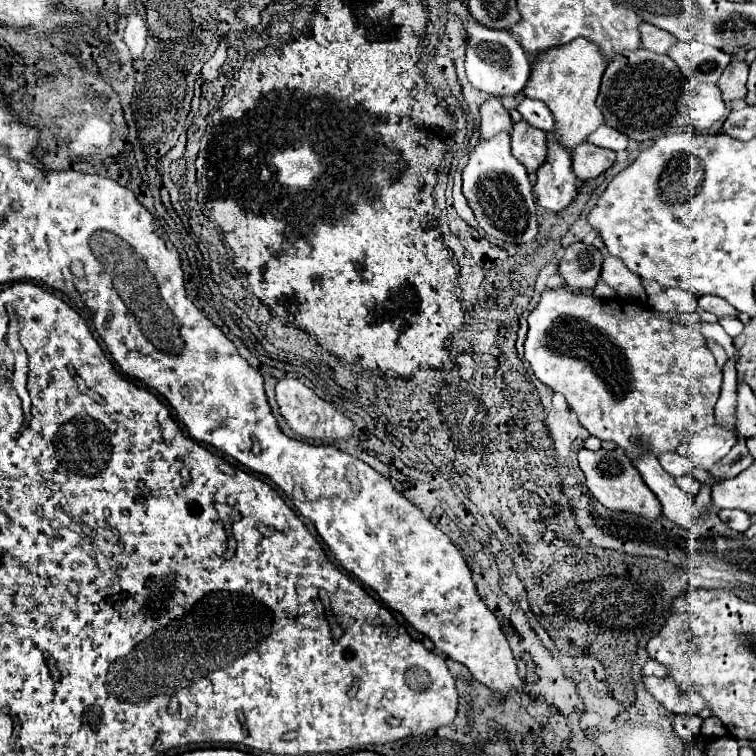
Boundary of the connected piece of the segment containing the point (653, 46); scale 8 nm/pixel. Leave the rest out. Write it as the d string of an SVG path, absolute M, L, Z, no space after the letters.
M642 24L640 34L642 34L642 46L656 54L666 54L668 48L676 44L676 38L670 32L664 32L662 28L656 28L652 24Z

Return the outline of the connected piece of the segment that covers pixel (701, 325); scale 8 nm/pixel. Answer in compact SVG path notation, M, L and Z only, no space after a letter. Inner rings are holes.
M694 322L694 324L690 324L690 326L694 326L696 330L700 330L700 332L704 332L704 336L706 338L712 338L714 342L718 342L724 350L726 350L726 356L728 356L728 360L732 360L734 364L736 364L736 350L734 350L734 340L724 332L724 328L716 322L716 324L710 324L710 322Z

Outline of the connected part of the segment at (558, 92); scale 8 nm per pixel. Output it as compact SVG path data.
M576 38L560 48L552 48L538 58L538 64L532 68L532 76L524 90L526 96L542 100L554 116L554 136L556 142L566 150L574 152L576 146L584 144L588 136L604 124L602 112L596 108L596 96L600 88L600 78L604 74L604 58L598 52L596 44L586 38Z

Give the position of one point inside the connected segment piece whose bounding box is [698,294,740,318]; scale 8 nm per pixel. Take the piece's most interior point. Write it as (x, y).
(713, 304)

